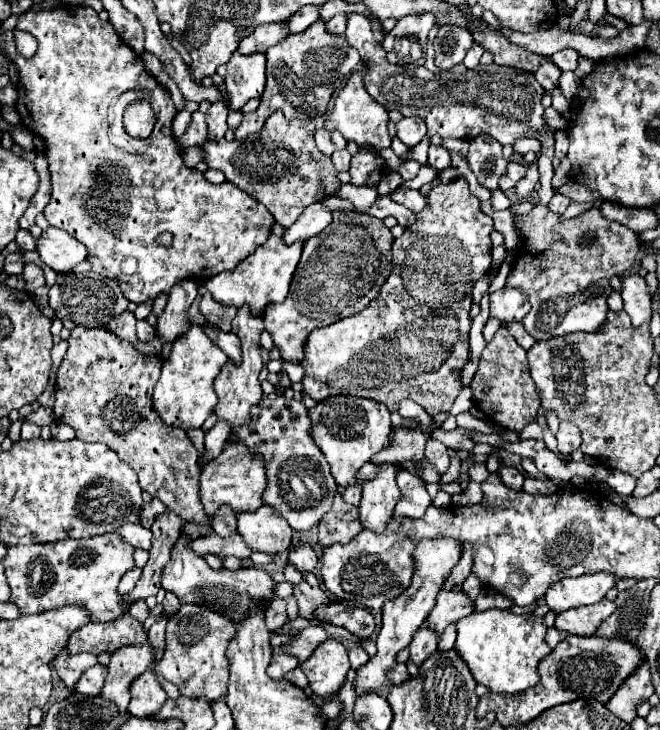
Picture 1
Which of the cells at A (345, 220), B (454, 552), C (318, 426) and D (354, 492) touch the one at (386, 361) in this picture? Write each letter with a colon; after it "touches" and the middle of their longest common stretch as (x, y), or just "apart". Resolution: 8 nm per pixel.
A: touches (357, 312)
B: apart
C: touches (357, 396)
D: apart

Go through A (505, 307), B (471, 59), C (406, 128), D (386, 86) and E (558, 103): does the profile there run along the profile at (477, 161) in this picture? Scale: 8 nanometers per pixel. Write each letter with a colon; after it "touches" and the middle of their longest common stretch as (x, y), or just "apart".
A: apart
B: apart
C: apart
D: touches (489, 135)
E: apart

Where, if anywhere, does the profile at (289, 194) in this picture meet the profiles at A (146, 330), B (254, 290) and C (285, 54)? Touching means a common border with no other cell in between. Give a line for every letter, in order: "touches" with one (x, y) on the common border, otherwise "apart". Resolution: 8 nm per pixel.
A: apart
B: touches (281, 224)
C: touches (268, 117)

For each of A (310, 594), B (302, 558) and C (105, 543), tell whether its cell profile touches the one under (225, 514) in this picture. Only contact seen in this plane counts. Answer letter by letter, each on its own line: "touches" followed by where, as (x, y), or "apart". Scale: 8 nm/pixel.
A: apart
B: apart
C: apart

